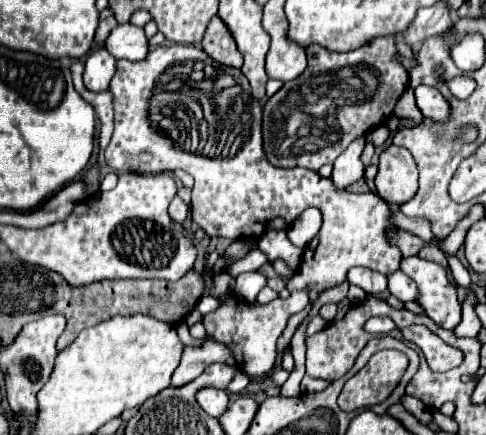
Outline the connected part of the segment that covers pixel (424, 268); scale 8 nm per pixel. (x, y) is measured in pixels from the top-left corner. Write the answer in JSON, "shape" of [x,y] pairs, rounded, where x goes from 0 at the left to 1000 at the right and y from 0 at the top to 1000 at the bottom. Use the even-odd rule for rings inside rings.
{"shape":[[[846,589],[846,593],[829,593],[825,598],[825,625],[833,625],[846,644],[854,644],[858,653],[858,699],[874,713],[874,722],[903,740],[912,736],[916,717],[924,726],[936,726],[936,749],[944,745],[944,722],[949,722],[949,699],[940,690],[940,662],[928,653],[928,644],[920,639],[920,621],[899,607],[899,602],[879,602],[866,598],[862,589]],[[912,680],[920,680],[924,694],[932,694],[928,713],[912,708]]]}

